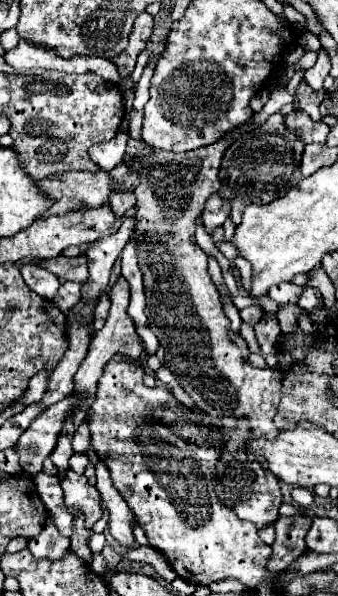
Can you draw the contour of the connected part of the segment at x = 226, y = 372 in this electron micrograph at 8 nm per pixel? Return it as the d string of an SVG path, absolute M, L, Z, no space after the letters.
M221 137L213 145L201 149L185 153L155 151L151 157L139 161L141 183L135 189L137 225L131 235L131 241L137 243L139 269L143 273L143 287L147 299L145 315L149 319L151 331L165 349L165 365L177 377L179 385L191 395L191 399L203 413L215 417L247 417L251 437L277 437L279 431L273 425L273 417L281 397L283 375L273 369L257 369L249 363L247 343L241 335L231 333L229 319L223 313L217 287L207 273L207 255L195 243L197 217L203 213L207 199L219 191L219 165L229 145L231 139Z

